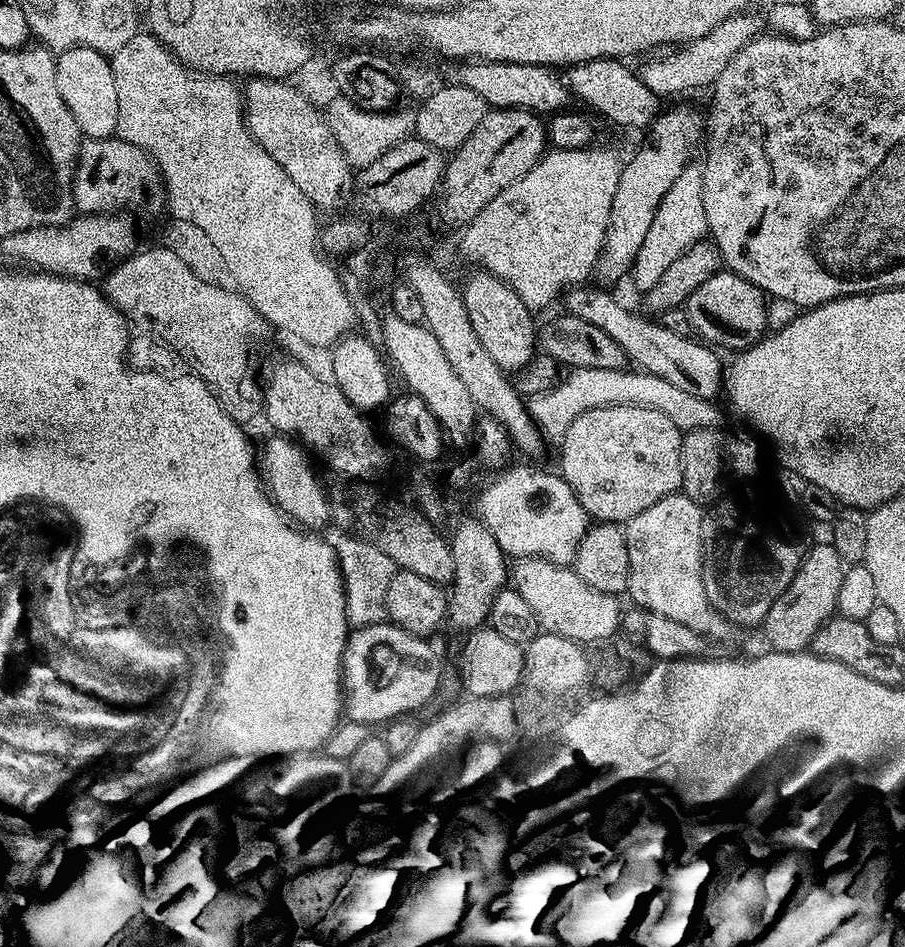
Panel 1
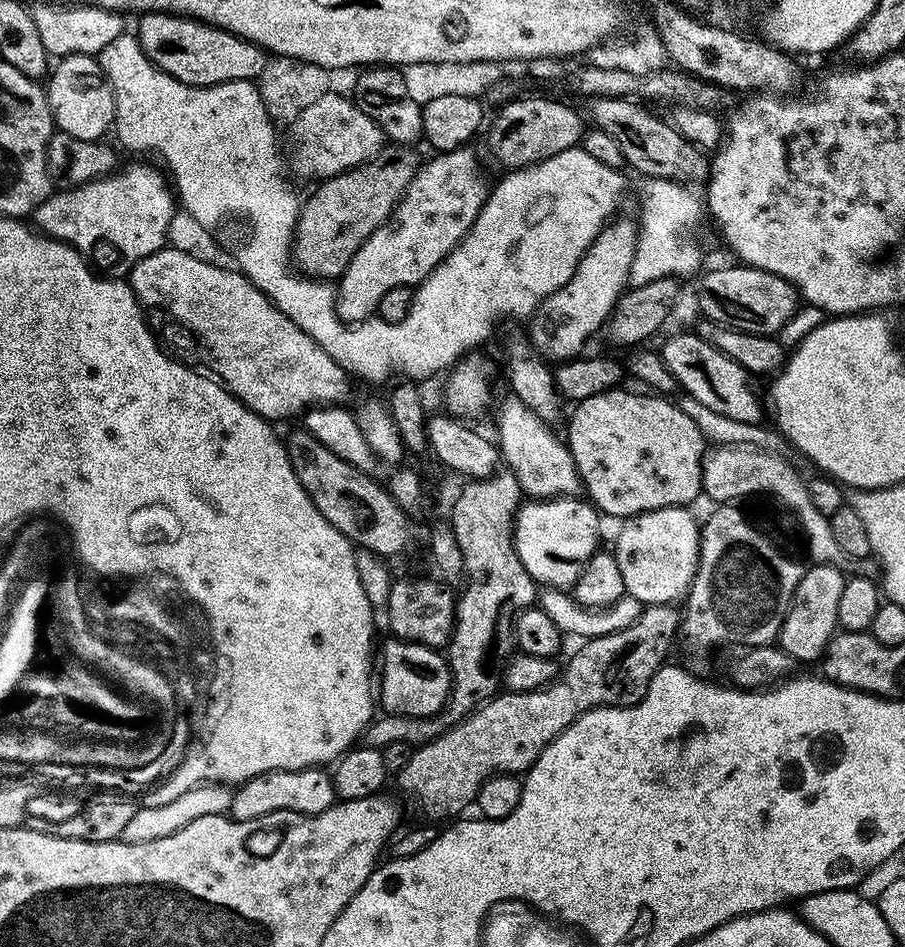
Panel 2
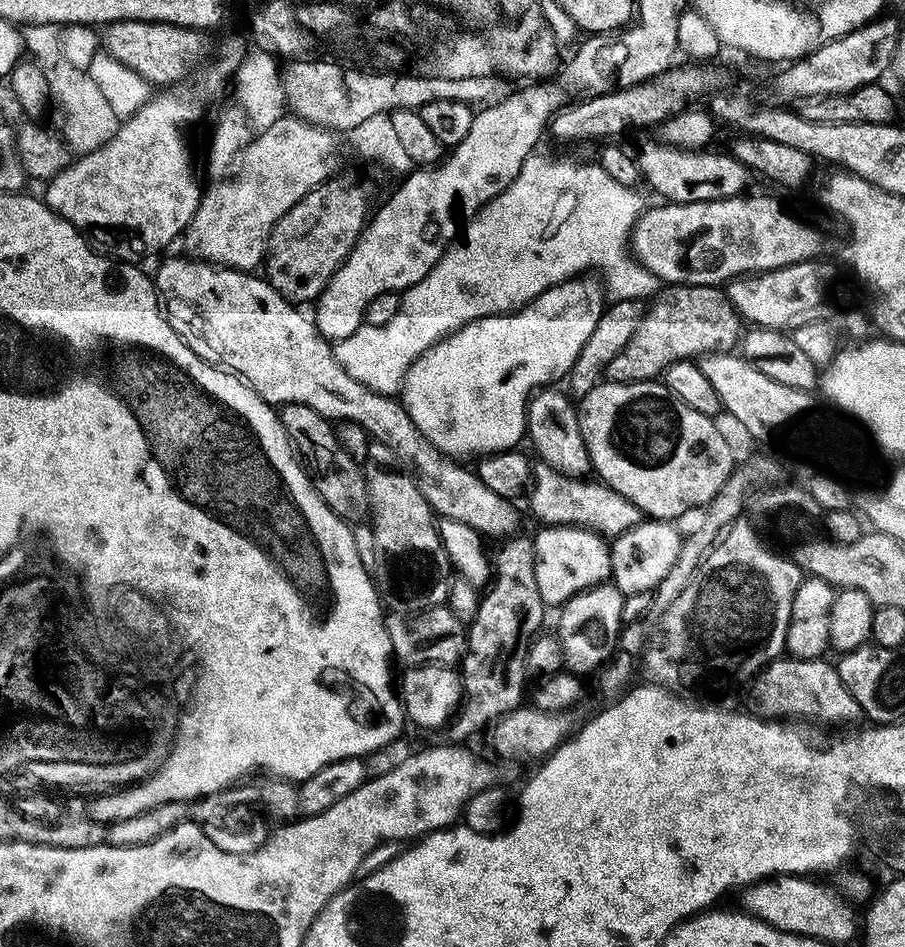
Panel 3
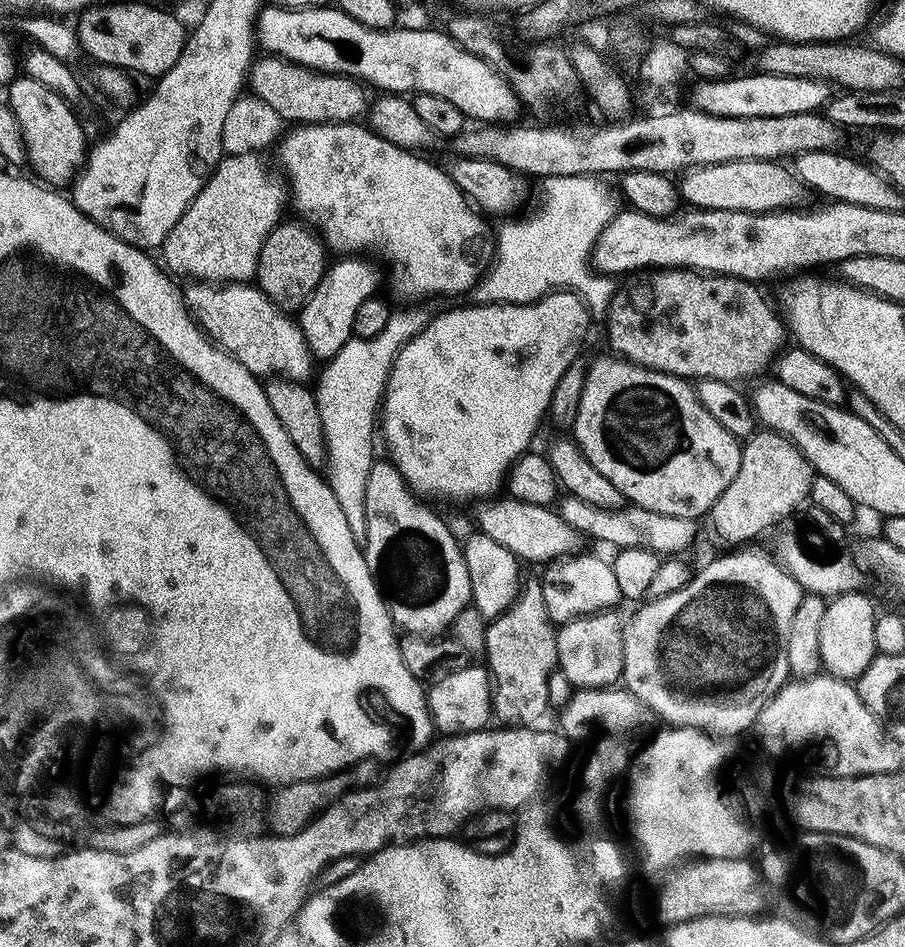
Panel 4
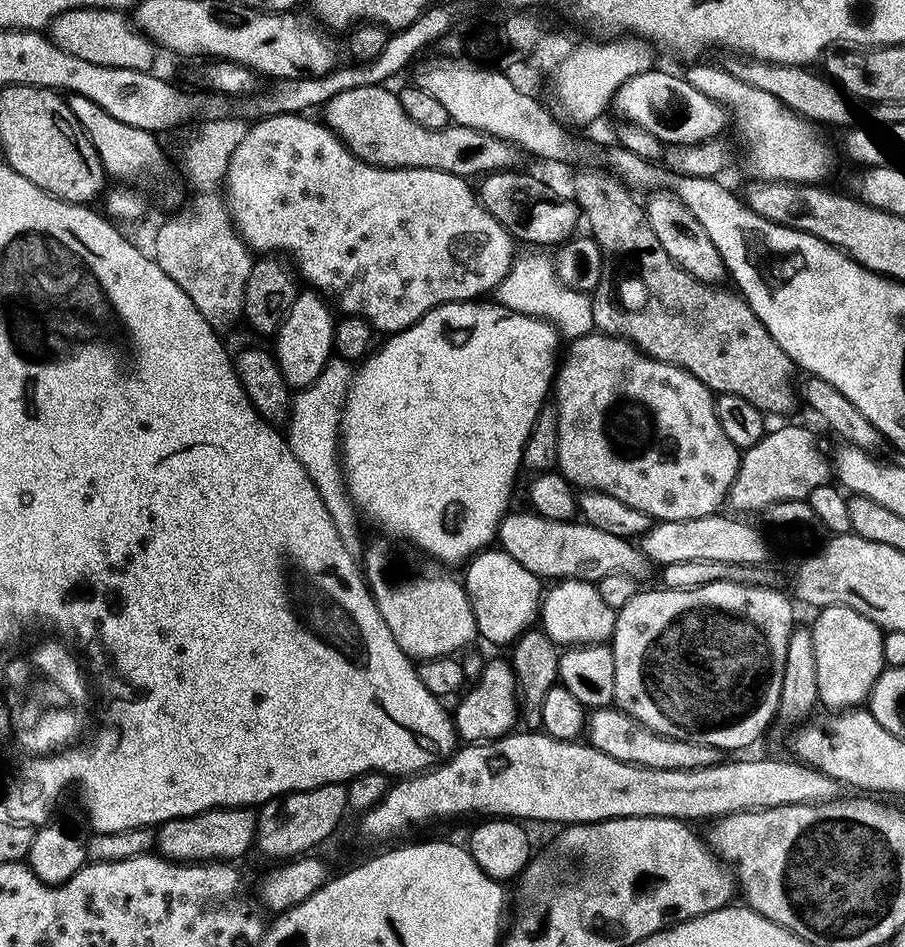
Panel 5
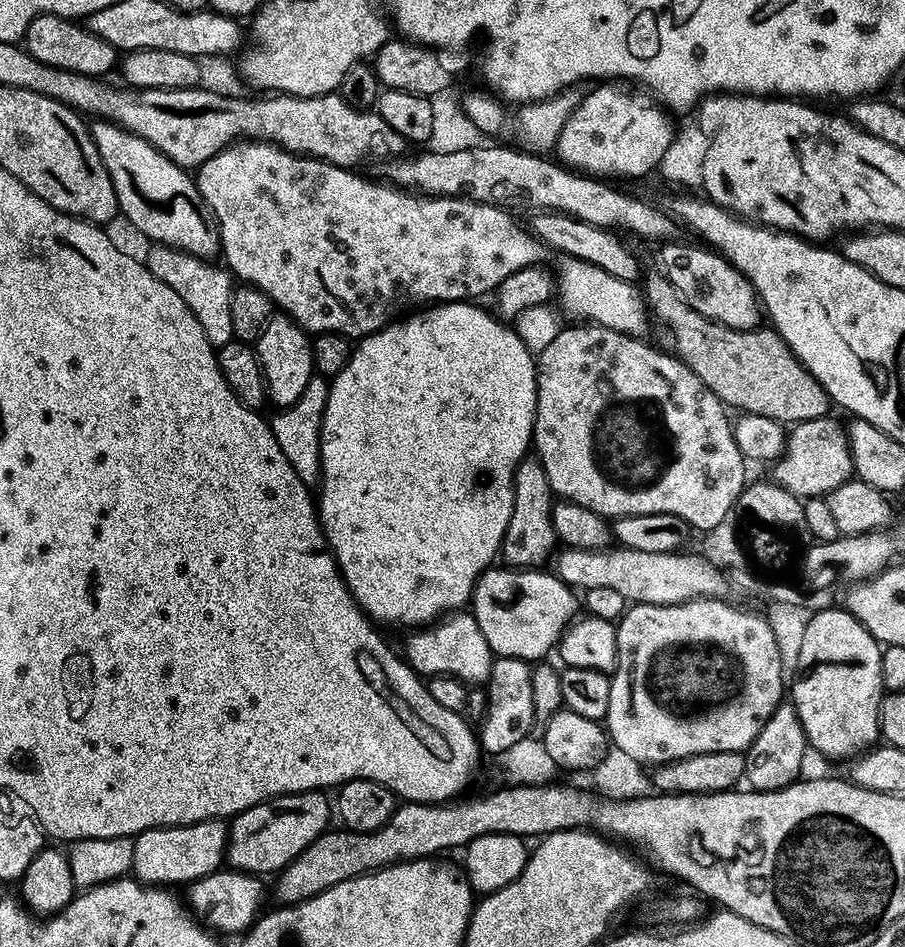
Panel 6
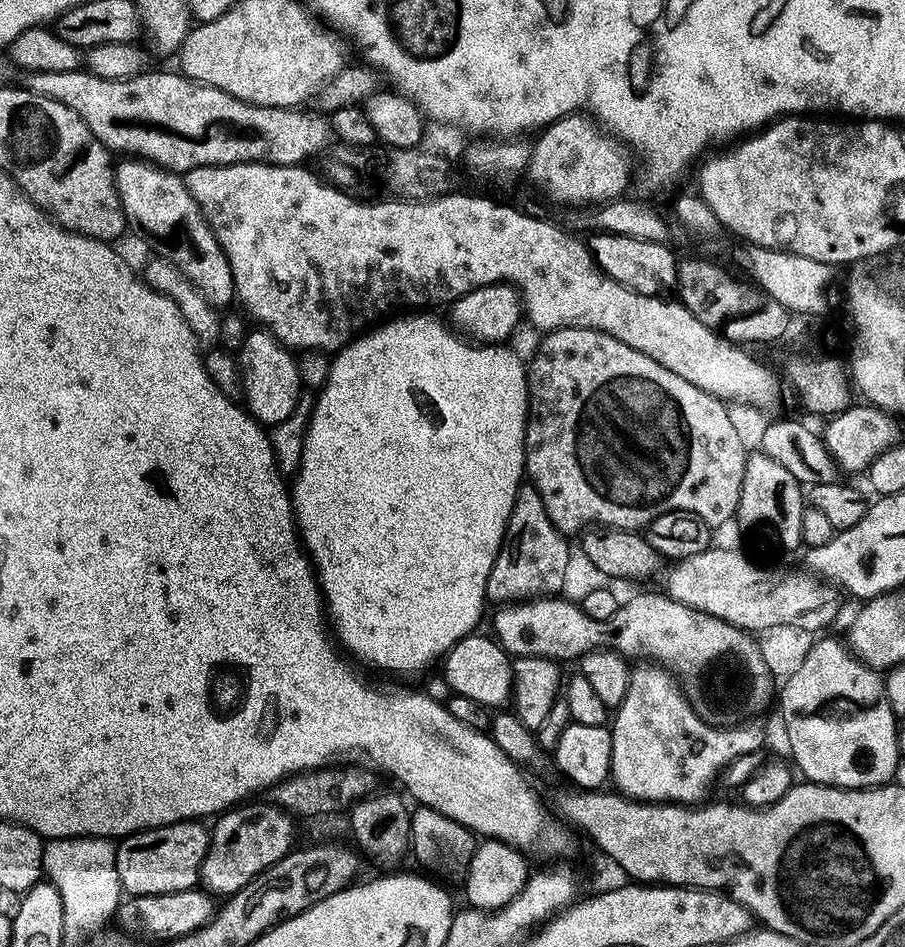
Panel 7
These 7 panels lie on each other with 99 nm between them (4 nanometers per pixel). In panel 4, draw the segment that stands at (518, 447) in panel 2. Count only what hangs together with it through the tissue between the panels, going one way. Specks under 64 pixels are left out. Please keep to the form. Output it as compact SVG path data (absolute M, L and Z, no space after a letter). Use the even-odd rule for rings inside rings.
M565 495L560 504L558 516L563 523L568 524L581 537L593 536L604 544L613 544L613 549L644 548L661 557L668 558L680 551L696 536L696 520L683 520L673 516L663 516L645 508L628 506L625 508L599 508L590 506L590 502L582 502L578 498Z

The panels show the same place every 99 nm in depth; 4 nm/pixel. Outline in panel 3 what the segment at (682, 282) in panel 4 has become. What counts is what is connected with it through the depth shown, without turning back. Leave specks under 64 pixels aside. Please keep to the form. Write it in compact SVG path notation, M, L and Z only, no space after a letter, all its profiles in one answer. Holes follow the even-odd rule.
M668 284L651 297L650 303L645 307L644 317L638 322L634 334L630 334L626 346L610 362L607 379L618 382L655 380L666 366L676 360L699 358L710 352L732 352L741 343L742 321L723 287L714 284Z

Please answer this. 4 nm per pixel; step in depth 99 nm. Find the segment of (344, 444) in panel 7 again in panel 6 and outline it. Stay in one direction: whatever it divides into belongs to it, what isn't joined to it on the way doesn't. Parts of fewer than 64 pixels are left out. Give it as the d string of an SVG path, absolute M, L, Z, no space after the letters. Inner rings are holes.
M440 302L435 306L429 307L427 310L416 310L420 312L413 311L411 314L405 315L403 318L386 325L386 327L380 328L377 332L371 332L369 336L363 337L357 343L360 345L357 346L356 344L351 349L351 356L346 361L344 368L331 377L328 386L328 397L324 403L324 417L320 423L320 478L318 481L318 489L320 488L320 496L318 492L320 528L324 532L324 538L328 542L332 556L340 568L340 577L348 584L348 589L356 600L356 605L363 610L369 620L380 626L385 626L384 624L401 624L402 627L408 628L407 630L412 630L417 626L427 626L441 619L445 614L451 613L453 610L463 609L471 601L472 592L476 588L476 583L480 581L480 575L493 567L495 560L492 559L497 559L500 546L504 542L506 526L510 522L510 514L514 510L512 480L515 477L516 467L519 466L520 461L523 460L529 451L532 442L532 427L534 426L534 418L536 417L536 356L526 346L526 342L522 342L522 338L516 333L516 329L511 323L497 318L489 309L488 313L486 309L479 308L476 304L479 303Z

